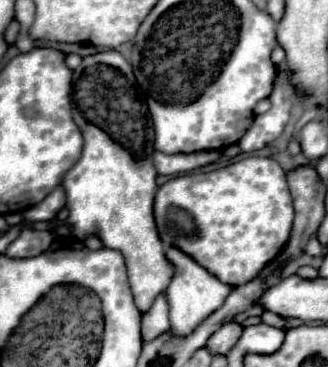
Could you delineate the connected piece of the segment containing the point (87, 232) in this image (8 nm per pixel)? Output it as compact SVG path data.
M116 50L98 52L82 60L72 80L74 104L80 110L74 109L73 118L84 136L86 152L82 148L82 156L66 172L62 188L66 192L66 208L70 212L66 224L72 226L72 234L78 240L98 236L106 248L124 254L134 304L142 314L146 314L156 296L170 284L174 266L166 262L164 246L154 222L152 204L158 188L158 174L152 160L151 138L154 133L153 128L148 127L146 136L148 118L144 113L148 113L148 107L142 107L142 102L134 102L134 84L132 66Z

